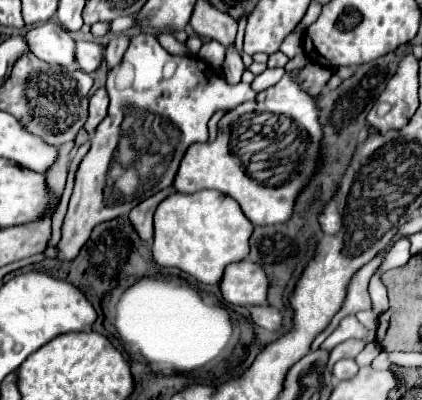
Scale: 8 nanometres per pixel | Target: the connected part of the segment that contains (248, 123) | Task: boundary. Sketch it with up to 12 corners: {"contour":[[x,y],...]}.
{"contour":[[299,70],[191,144],[175,188],[291,220],[319,172],[319,96]]}

